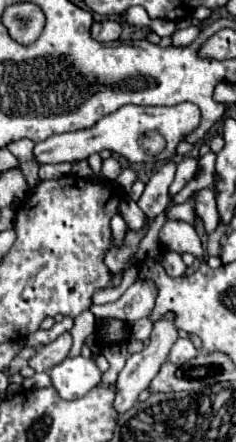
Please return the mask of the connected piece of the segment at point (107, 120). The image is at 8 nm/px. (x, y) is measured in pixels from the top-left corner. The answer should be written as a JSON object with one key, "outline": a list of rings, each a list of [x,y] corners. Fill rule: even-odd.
{"outline":[[[181,103],[181,105],[173,105],[173,107],[123,105],[115,113],[103,117],[91,129],[53,135],[47,141],[37,143],[35,145],[35,157],[37,157],[39,163],[65,163],[65,161],[77,163],[77,161],[87,159],[93,153],[109,149],[109,151],[115,151],[115,153],[123,155],[127,161],[135,161],[135,163],[141,163],[141,161],[167,161],[167,159],[171,159],[175,155],[177,143],[199,125],[199,119],[201,119],[199,107],[191,105],[191,103]],[[149,131],[157,131],[157,133],[161,133],[165,137],[165,149],[155,159],[151,155],[147,155],[139,145],[139,139]]]}

